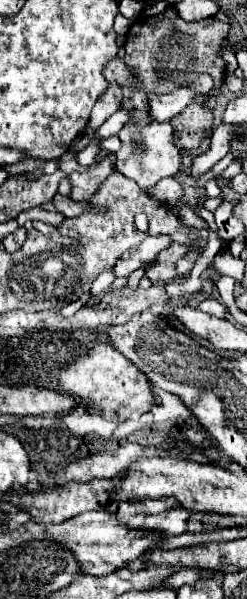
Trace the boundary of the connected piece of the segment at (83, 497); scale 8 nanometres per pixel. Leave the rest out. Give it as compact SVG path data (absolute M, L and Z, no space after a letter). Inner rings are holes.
M92 479L92 481L88 481L88 483L70 481L70 483L66 483L64 487L58 487L49 492L36 492L32 494L33 497L30 497L30 495L28 495L28 497L22 497L22 499L20 499L20 509L26 509L38 523L44 524L60 524L62 521L66 521L66 519L78 515L78 513L92 511L92 509L106 509L106 511L116 513L122 521L128 521L130 517L134 517L134 515L138 513L138 509L136 509L132 503L128 503L128 501L116 501L116 499L110 497L108 489L112 489L114 483L116 483L116 479L110 479L110 481L106 481L106 479ZM32 501L33 506L28 509L28 505L30 505Z

